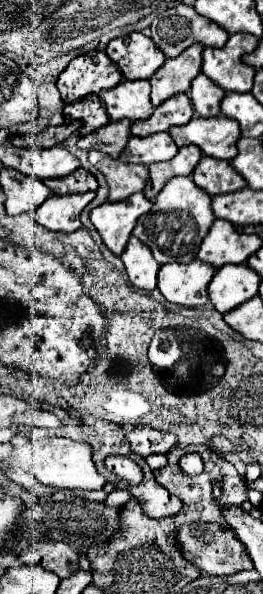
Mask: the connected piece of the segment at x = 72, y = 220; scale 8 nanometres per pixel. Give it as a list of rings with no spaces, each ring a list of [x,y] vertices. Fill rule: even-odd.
[[[94,192],[70,194],[70,196],[48,196],[46,202],[36,210],[38,222],[56,232],[76,232],[80,224],[80,212],[94,198]]]

